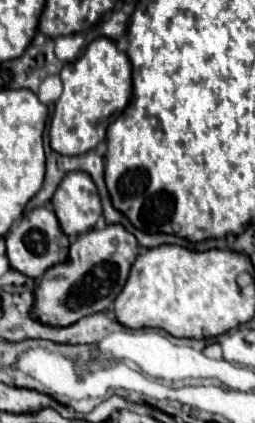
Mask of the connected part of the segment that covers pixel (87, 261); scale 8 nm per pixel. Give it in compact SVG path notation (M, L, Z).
M120 223L106 225L104 229L92 229L80 235L70 245L68 261L54 265L40 279L36 279L38 287L34 291L36 303L32 315L48 325L70 325L86 315L110 311L128 279L130 267L138 253L140 245L136 237Z

